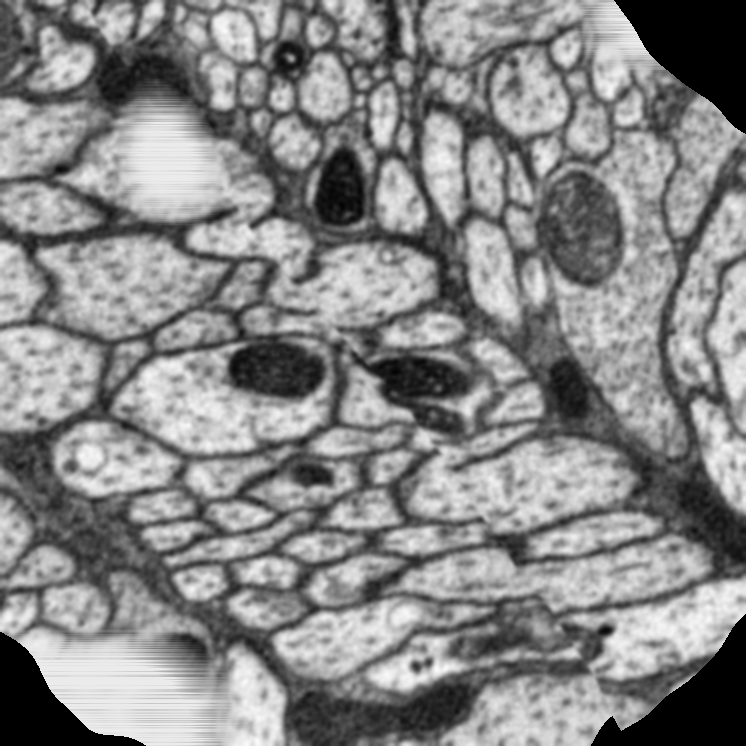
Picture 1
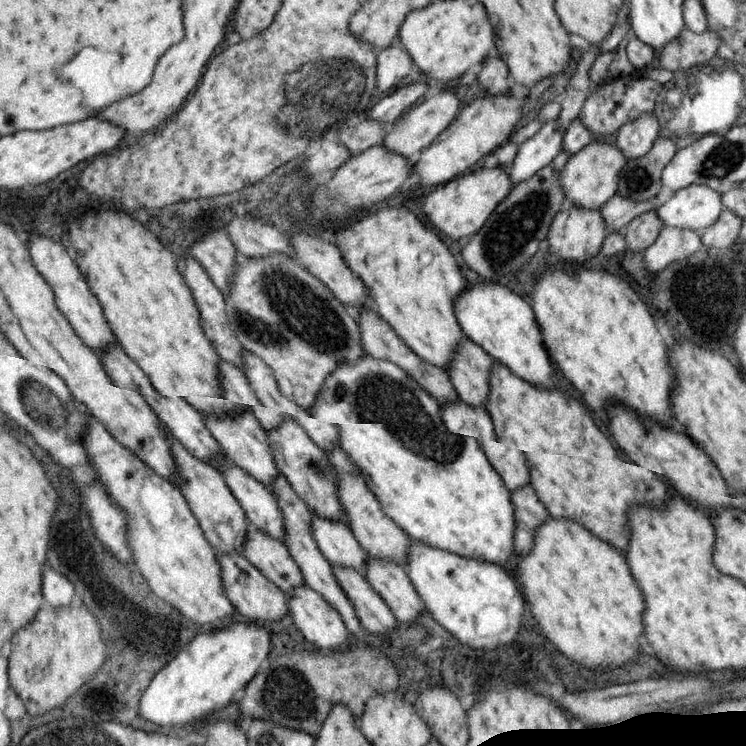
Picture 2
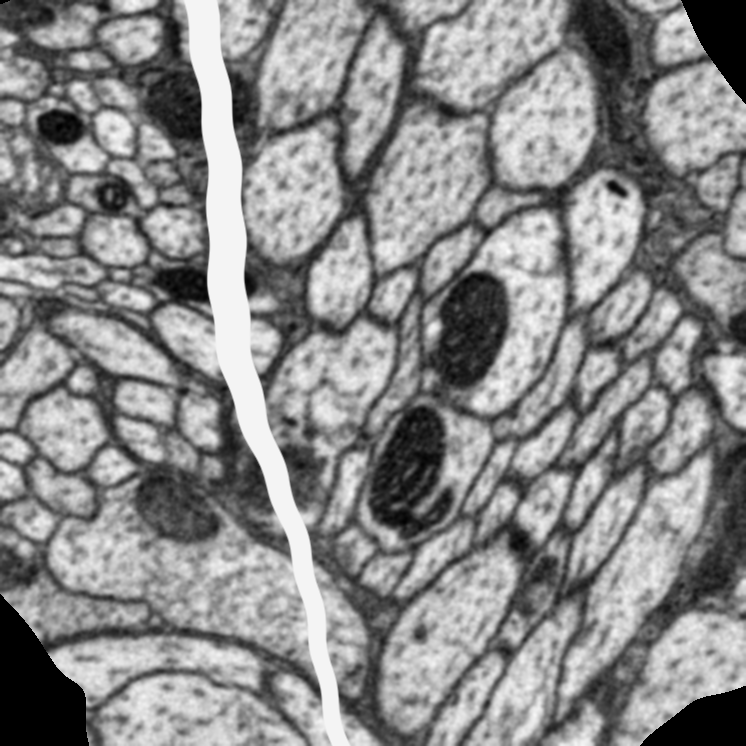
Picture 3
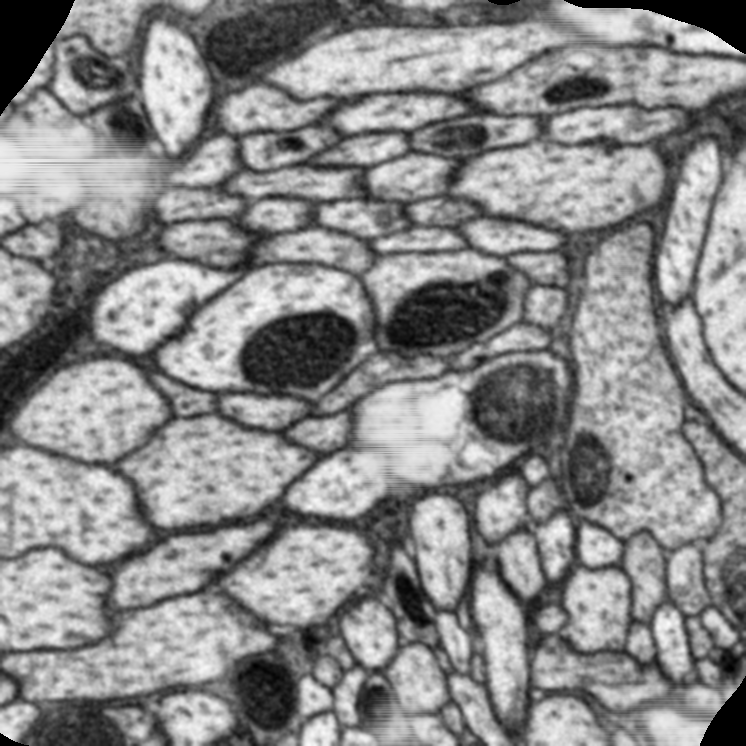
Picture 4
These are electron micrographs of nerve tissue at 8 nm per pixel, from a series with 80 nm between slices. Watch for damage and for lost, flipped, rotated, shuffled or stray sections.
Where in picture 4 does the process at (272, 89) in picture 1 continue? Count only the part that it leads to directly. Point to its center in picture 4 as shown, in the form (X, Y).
(345, 706)

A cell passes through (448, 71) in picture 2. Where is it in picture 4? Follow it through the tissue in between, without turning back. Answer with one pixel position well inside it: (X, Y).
(598, 616)

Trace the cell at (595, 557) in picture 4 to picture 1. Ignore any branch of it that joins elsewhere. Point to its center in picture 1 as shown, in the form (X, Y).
(543, 154)

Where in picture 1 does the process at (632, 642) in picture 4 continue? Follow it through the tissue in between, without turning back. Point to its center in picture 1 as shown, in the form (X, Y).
(565, 47)

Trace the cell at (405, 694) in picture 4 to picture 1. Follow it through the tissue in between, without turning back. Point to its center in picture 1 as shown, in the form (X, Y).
(324, 89)

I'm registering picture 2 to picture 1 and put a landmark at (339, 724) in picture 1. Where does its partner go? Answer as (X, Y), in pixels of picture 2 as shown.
(126, 629)

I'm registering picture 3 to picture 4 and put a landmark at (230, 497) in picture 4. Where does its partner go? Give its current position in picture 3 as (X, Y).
(389, 193)

